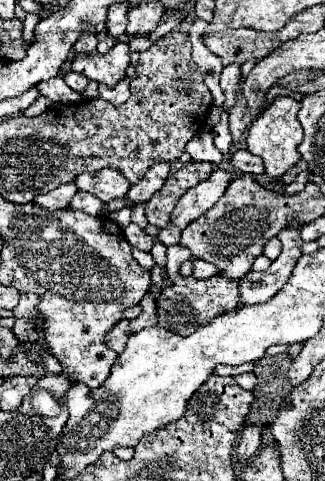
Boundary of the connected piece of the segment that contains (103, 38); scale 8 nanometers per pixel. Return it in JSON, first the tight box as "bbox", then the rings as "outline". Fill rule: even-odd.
{"bbox":[96,24,116,54],"outline":[[[98,24],[96,30],[98,30],[98,52],[106,54],[106,52],[116,44],[116,38],[112,38],[112,36],[108,34],[108,28],[106,28],[104,24]]]}

